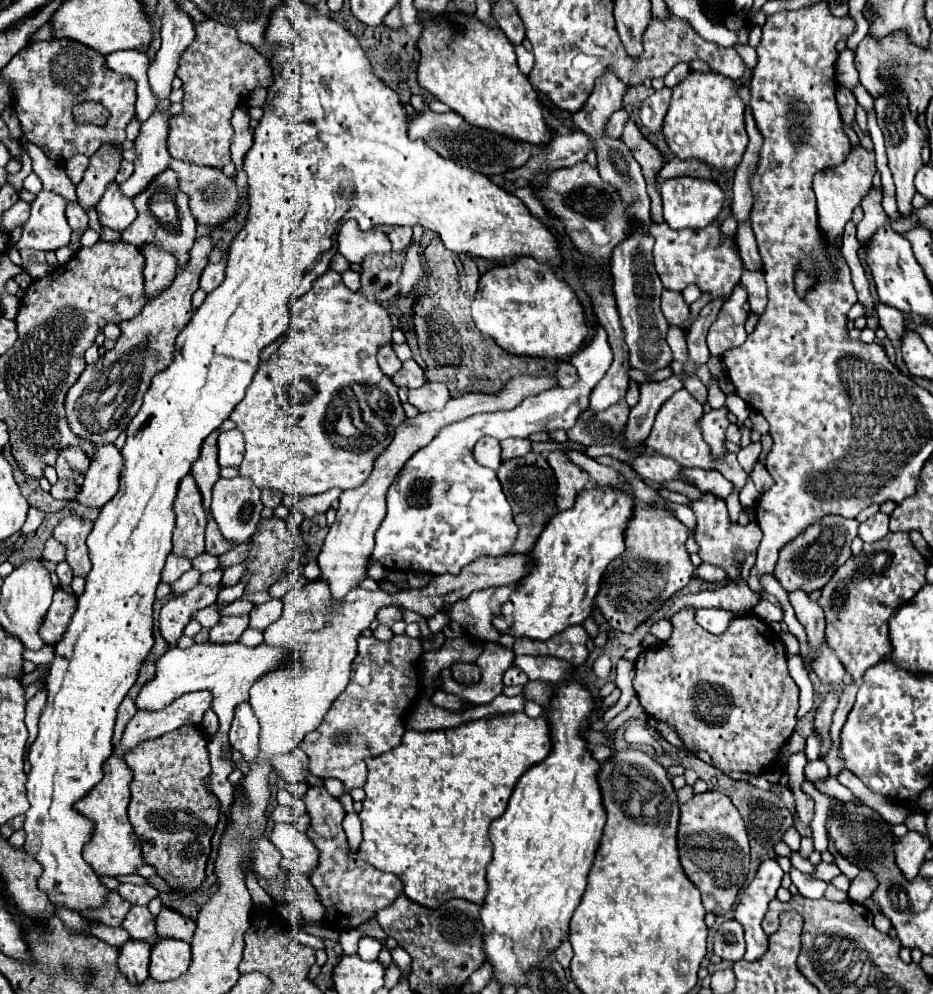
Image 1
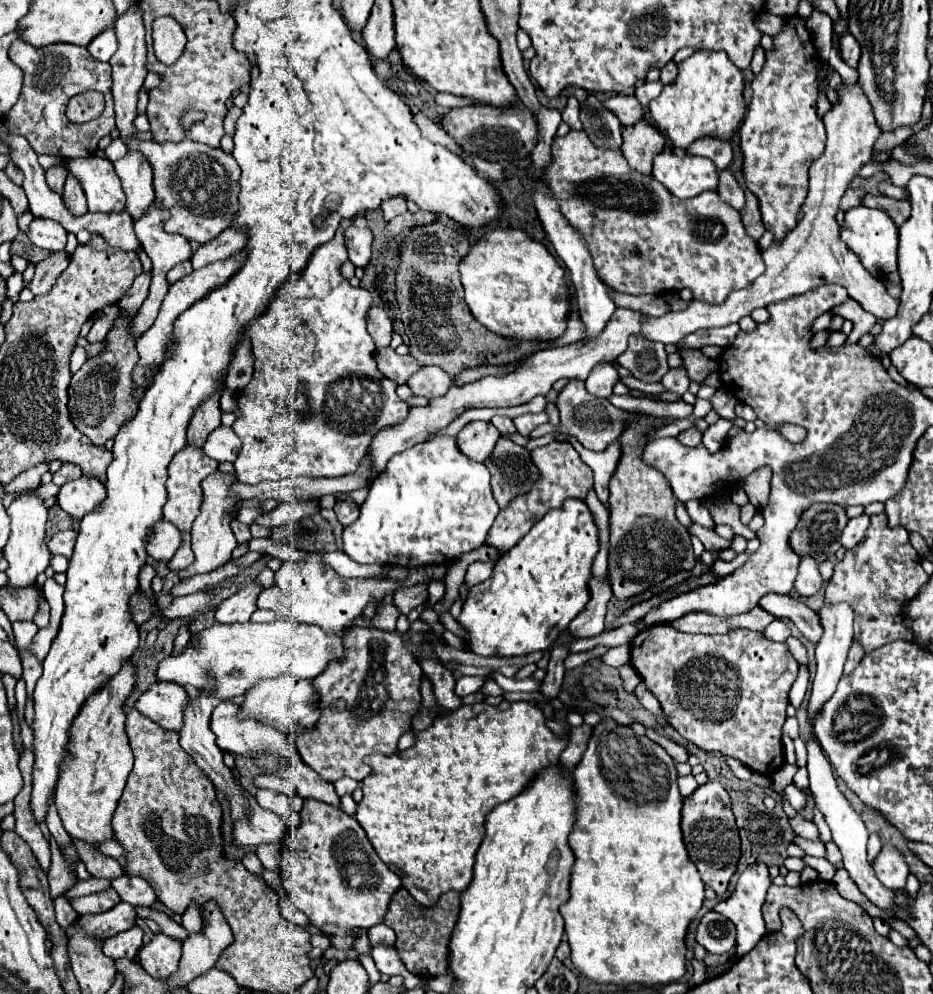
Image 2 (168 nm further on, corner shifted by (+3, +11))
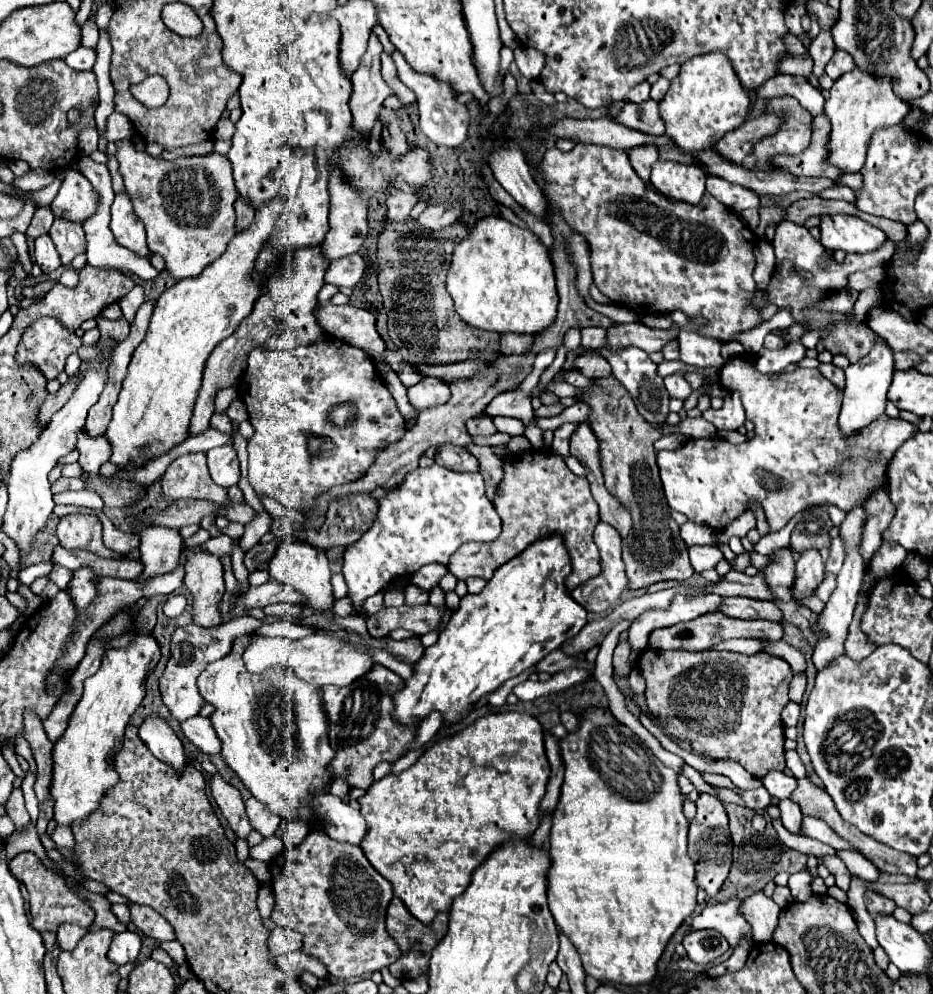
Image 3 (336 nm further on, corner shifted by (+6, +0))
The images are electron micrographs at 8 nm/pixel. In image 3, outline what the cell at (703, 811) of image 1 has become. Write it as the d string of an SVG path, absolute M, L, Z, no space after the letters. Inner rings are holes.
M701 794L697 804L697 814L693 818L693 822L689 824L689 858L695 864L695 882L699 888L703 888L707 892L709 898L715 898L717 892L721 890L723 882L729 876L731 870L731 850L733 850L733 842L731 842L731 834L729 834L729 826L727 826L727 812L721 804L719 798L711 796L711 794Z

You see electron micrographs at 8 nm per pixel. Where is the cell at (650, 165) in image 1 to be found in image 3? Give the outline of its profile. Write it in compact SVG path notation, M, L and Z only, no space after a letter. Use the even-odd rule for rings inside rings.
M635 146L635 148L627 150L627 154L629 154L631 166L637 172L637 176L643 180L649 180L651 166L659 160L657 146Z

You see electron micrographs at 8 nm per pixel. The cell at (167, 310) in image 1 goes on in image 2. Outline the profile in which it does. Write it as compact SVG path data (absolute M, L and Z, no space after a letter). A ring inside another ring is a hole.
M122 313L116 317L112 331L106 337L106 349L102 355L88 359L80 371L72 375L72 383L68 389L70 397L70 415L72 423L78 431L82 431L94 445L104 445L108 439L114 439L120 427L128 421L128 415L136 409L138 401L144 393L136 395L134 399L134 381L132 381L132 369L136 367L138 353L136 353L136 341L130 335L130 323L132 319L124 317Z

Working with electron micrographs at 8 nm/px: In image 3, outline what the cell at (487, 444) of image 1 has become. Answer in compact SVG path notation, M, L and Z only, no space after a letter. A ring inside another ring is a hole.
M441 446L435 454L435 462L457 472L479 470L479 460L465 446Z

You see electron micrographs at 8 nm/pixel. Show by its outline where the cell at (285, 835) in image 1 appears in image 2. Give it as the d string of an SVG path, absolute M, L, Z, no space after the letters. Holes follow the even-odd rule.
M244 791L244 797L250 803L250 815L248 821L244 817L240 823L234 825L236 845L256 847L260 843L280 843L284 839L284 821L272 811L262 809L250 793Z

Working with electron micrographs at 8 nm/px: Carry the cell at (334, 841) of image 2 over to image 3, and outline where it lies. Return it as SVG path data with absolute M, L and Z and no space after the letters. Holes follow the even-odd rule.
M313 828L297 848L273 858L269 870L275 894L271 920L303 934L303 952L317 956L329 974L357 978L391 966L401 956L385 930L387 906L393 898L391 884L371 866L359 846L337 842L321 828Z

